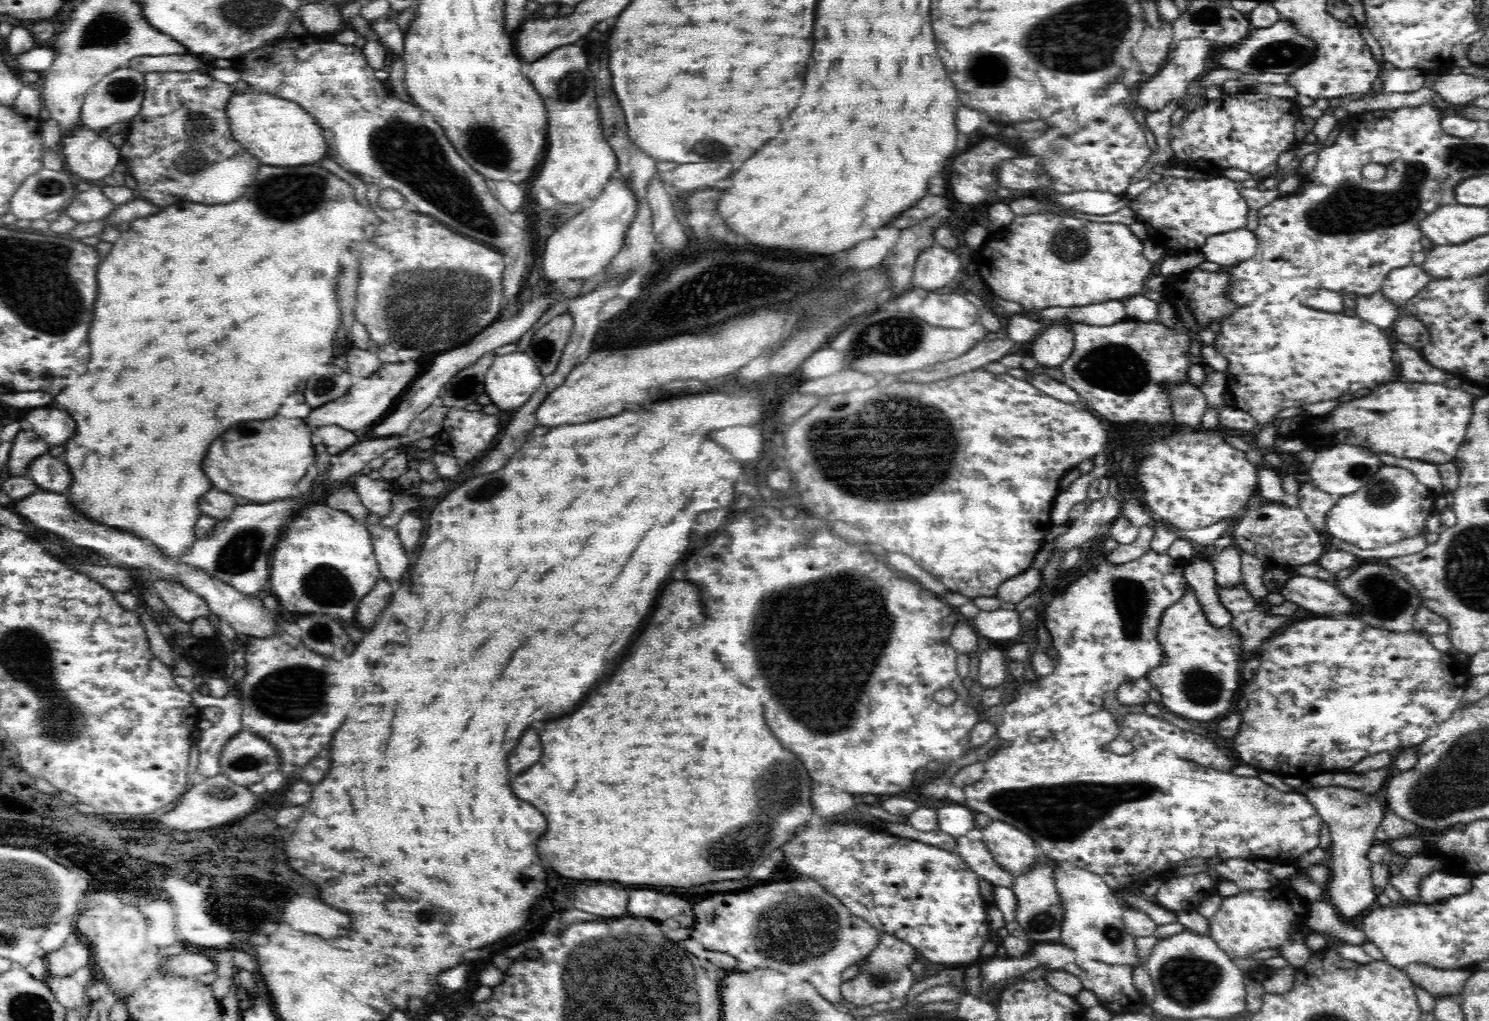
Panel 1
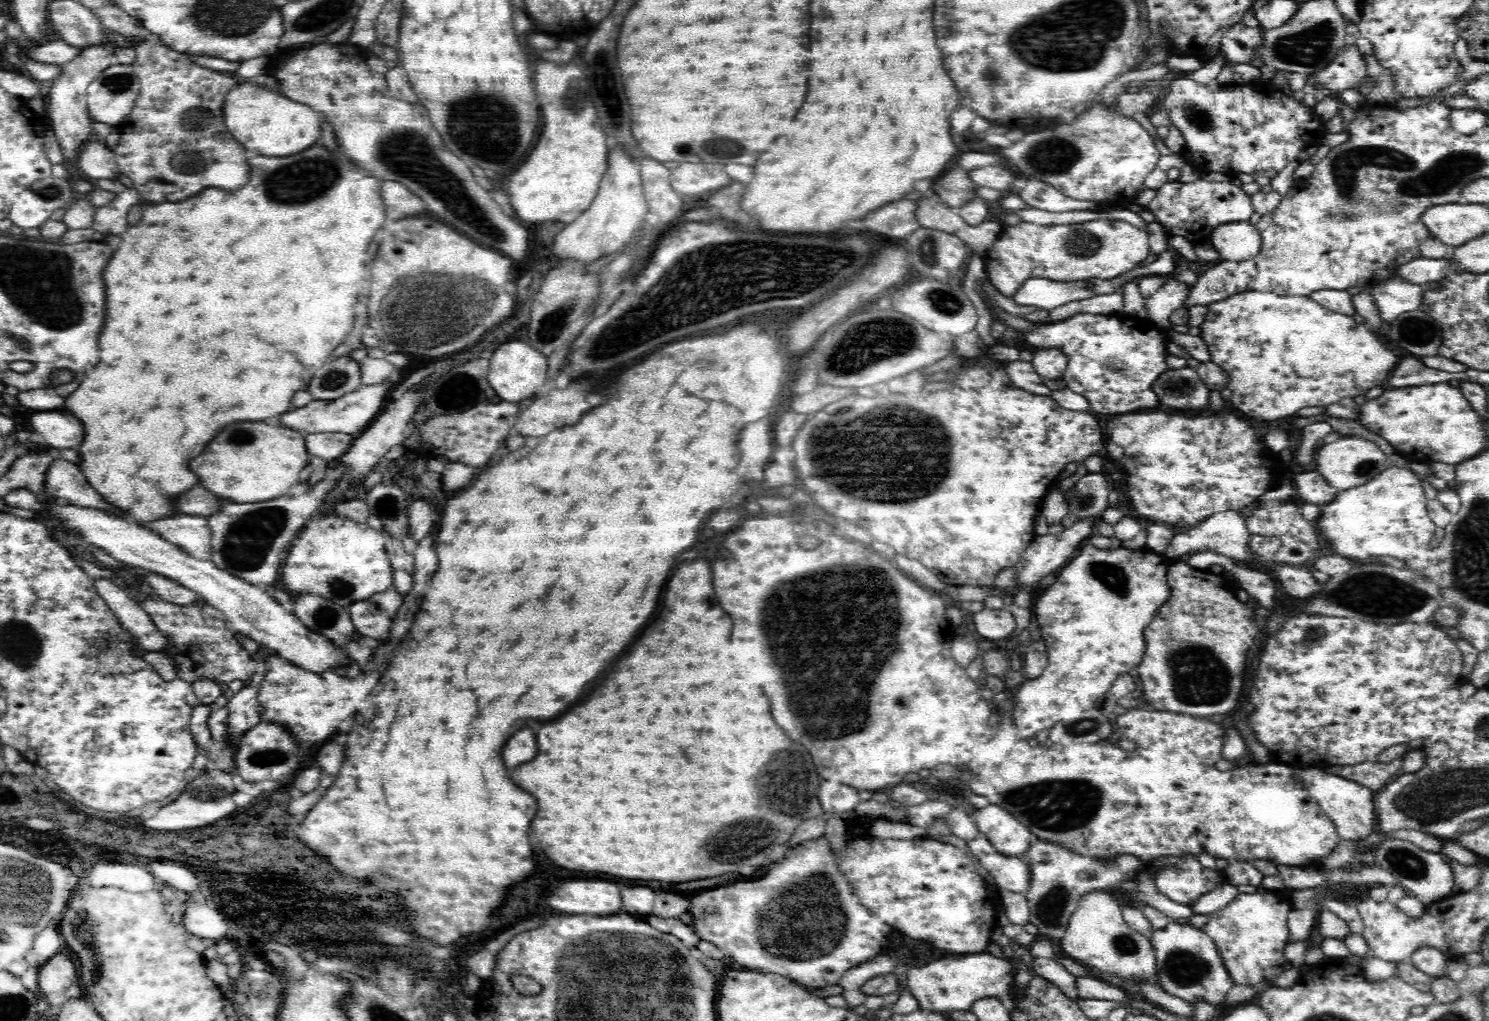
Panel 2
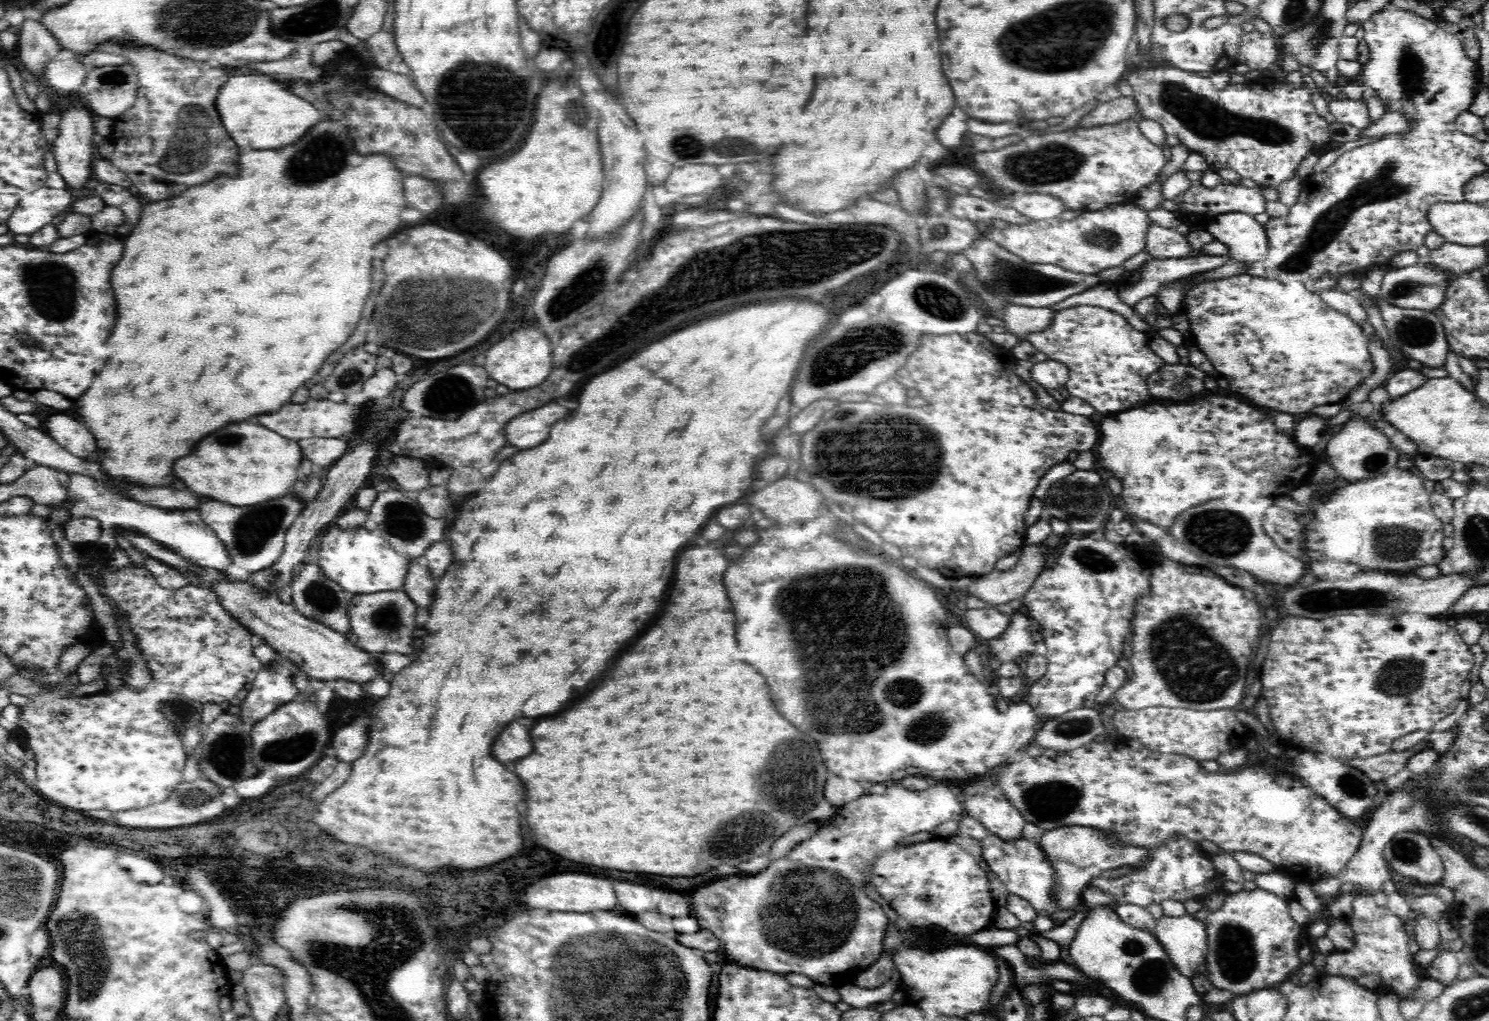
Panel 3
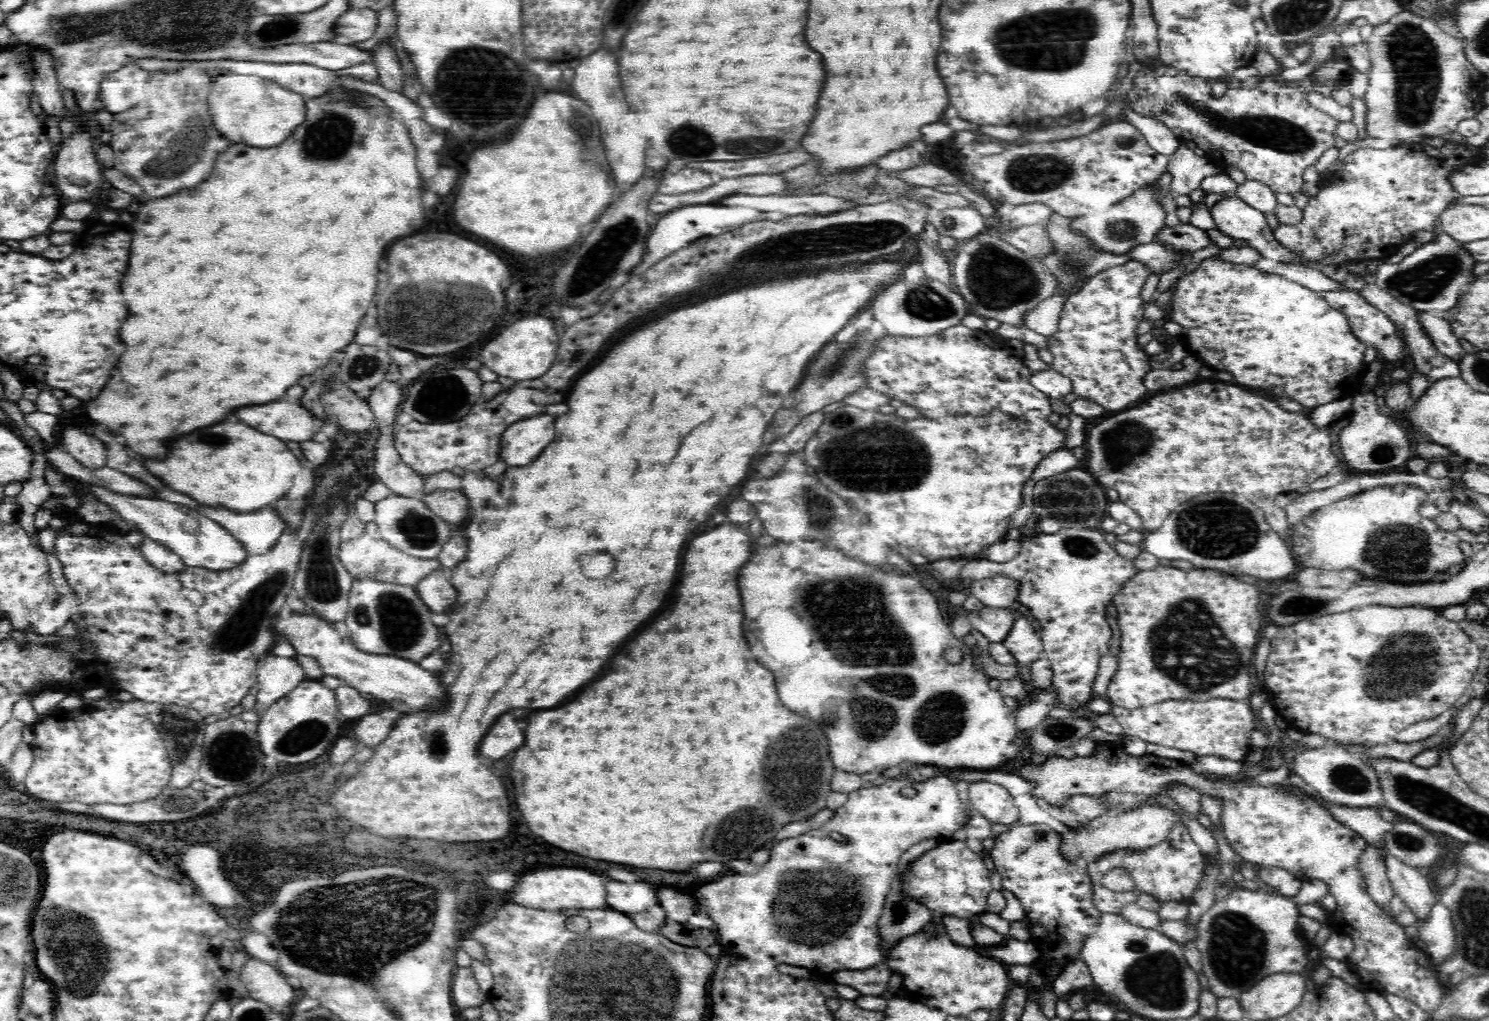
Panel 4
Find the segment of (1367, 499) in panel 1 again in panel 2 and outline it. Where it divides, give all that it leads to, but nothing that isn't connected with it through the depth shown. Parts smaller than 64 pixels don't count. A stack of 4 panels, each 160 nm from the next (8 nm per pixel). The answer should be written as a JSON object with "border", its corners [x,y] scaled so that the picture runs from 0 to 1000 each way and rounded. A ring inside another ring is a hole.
{"border":[[[935,456],[925,464],[921,472],[910,476],[909,479],[901,480],[895,492],[890,494],[882,515],[884,522],[893,533],[893,541],[909,548],[911,551],[912,548],[915,552],[925,550],[925,545],[936,545],[942,549],[951,547],[961,537],[960,530],[964,527],[965,517],[960,508],[958,497],[960,489],[956,485],[955,477],[954,468],[950,461]]]}

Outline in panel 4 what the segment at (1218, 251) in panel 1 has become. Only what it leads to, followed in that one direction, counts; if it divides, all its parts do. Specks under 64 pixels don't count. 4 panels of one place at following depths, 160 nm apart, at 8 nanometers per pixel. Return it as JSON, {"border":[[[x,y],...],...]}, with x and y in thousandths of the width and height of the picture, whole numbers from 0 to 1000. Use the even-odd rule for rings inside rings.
{"border":[[[827,189],[823,190],[822,194],[817,198],[813,204],[813,209],[817,218],[817,224],[829,235],[834,234],[837,236],[837,241],[845,245],[848,252],[860,258],[868,258],[872,255],[870,248],[868,248],[868,246],[864,244],[857,235],[856,226],[852,221],[850,216],[850,208],[837,201],[831,192]]]}

